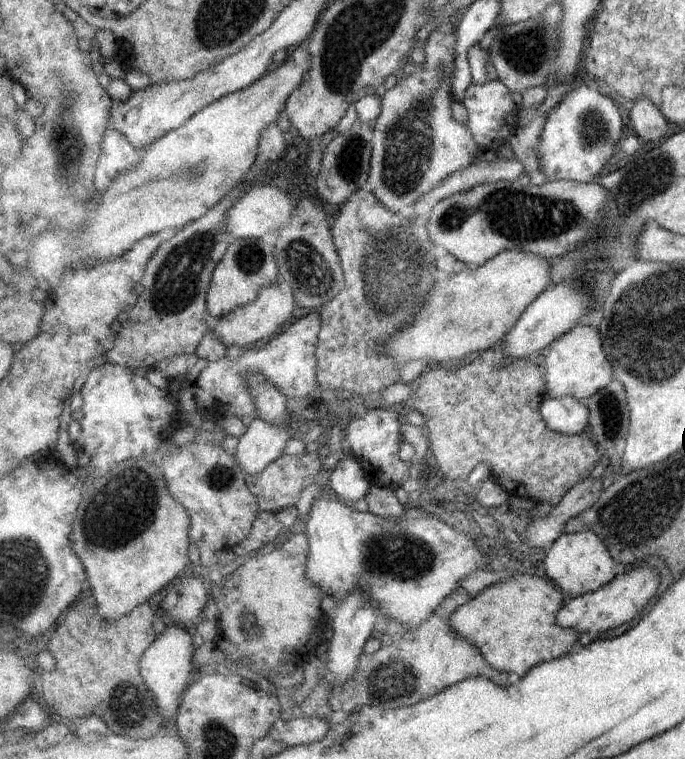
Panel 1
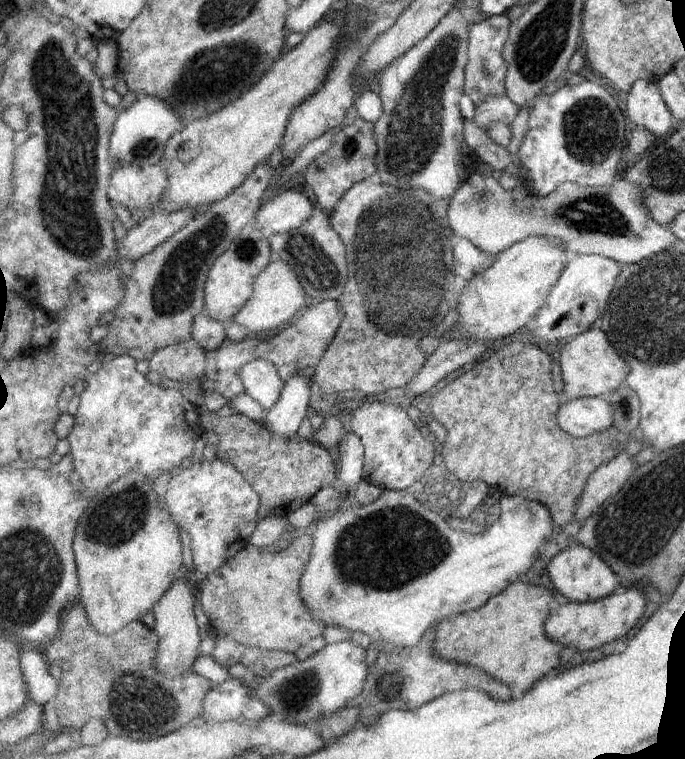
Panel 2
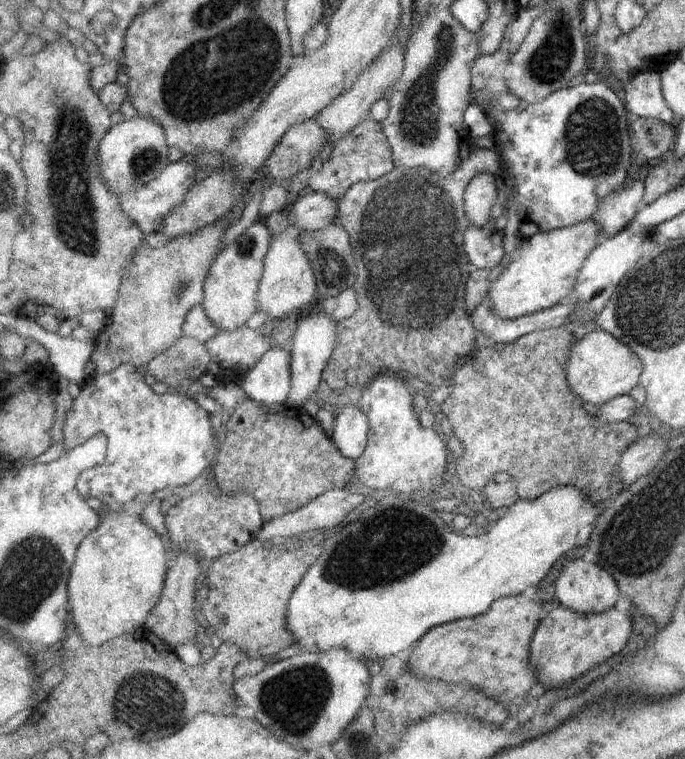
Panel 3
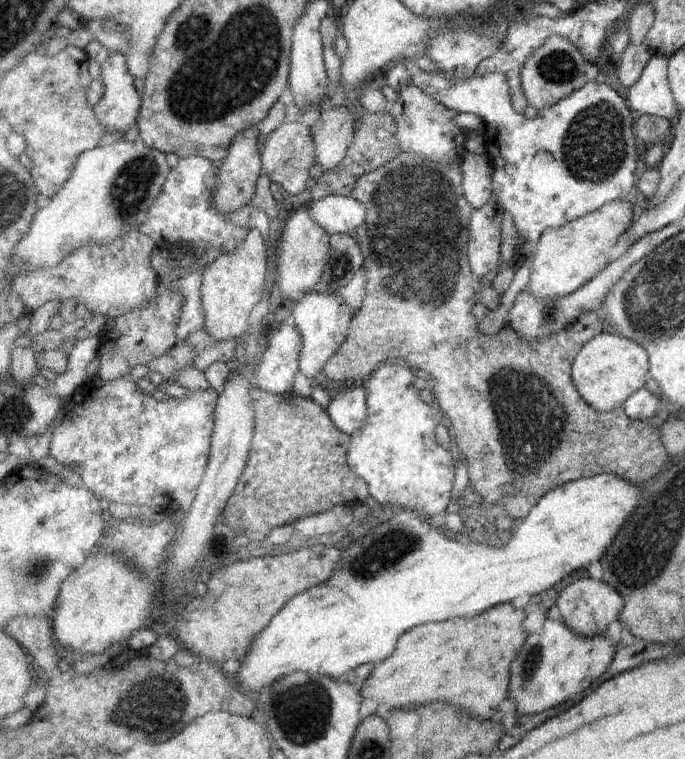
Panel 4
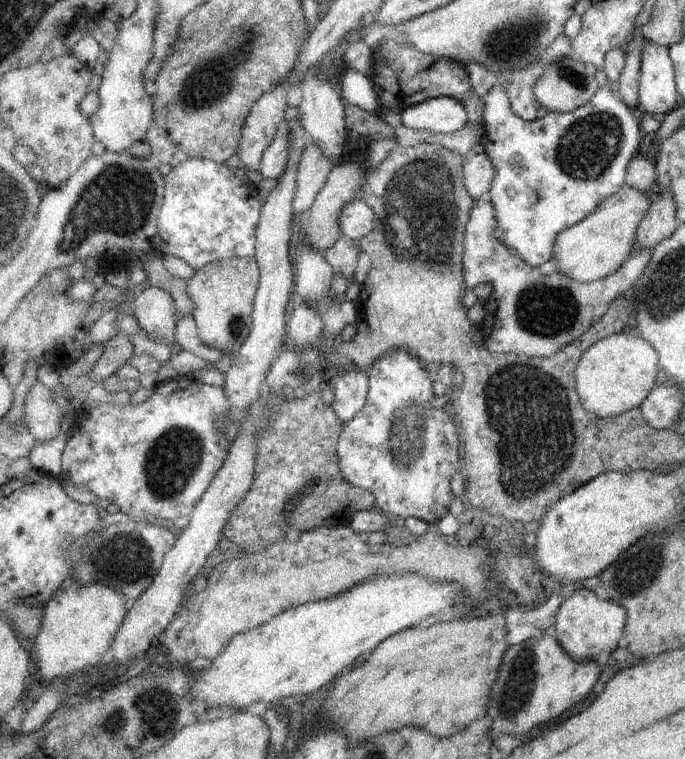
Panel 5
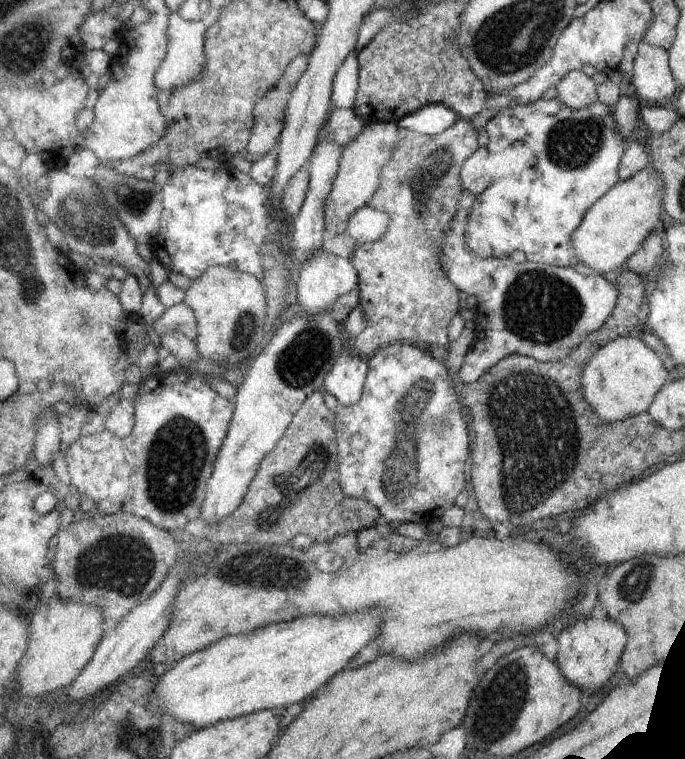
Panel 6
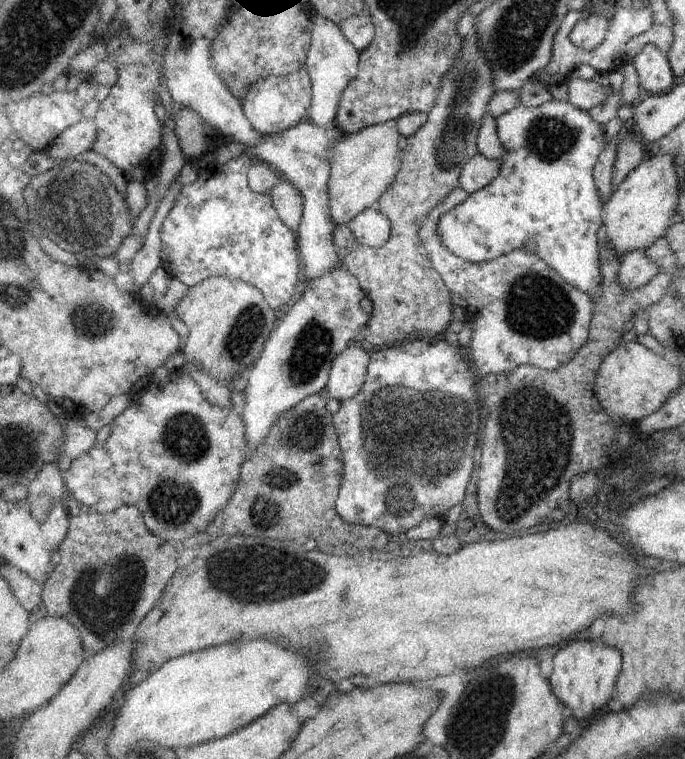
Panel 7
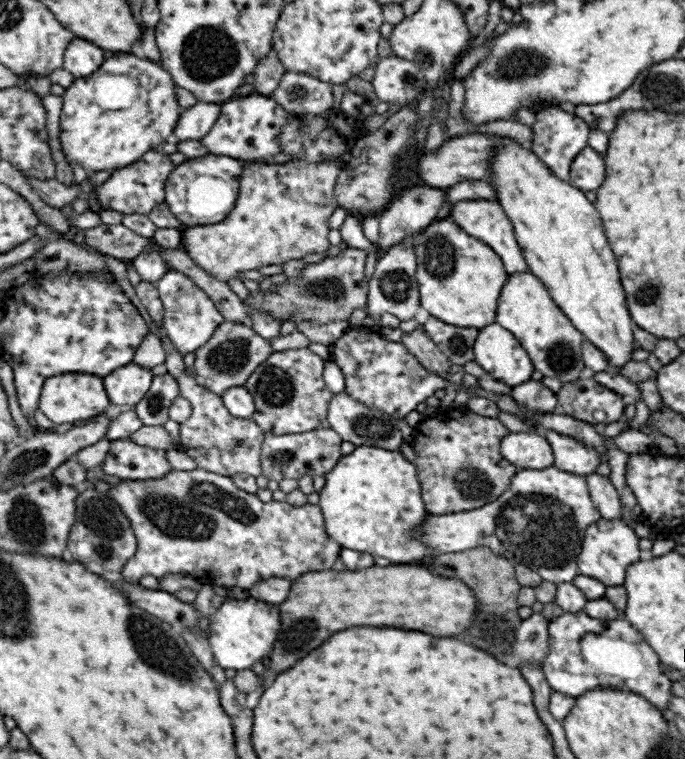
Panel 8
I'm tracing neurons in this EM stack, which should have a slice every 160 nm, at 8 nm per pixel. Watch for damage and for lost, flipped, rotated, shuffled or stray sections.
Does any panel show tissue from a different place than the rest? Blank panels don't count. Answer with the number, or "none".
8

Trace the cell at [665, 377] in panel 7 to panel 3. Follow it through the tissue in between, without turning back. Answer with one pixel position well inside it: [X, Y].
[602, 368]

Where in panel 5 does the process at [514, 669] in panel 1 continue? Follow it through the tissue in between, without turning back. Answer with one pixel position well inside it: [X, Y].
[439, 679]

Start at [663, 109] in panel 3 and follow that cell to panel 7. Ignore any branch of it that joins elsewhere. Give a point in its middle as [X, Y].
[657, 76]

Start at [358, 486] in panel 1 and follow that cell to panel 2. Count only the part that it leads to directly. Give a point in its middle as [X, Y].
[352, 452]

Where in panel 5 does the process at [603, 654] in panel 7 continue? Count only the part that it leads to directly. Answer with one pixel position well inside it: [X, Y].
[586, 628]

